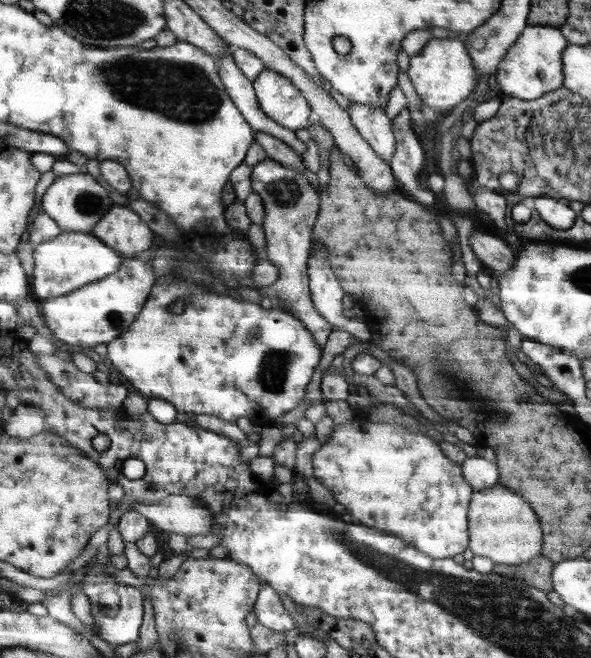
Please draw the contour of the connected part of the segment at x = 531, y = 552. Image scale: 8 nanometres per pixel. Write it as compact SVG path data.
M500 483L492 488L473 492L469 502L470 550L476 556L489 558L496 565L519 565L529 563L535 556L542 554L544 544L544 530L541 528L540 518L534 512L533 505L519 493L506 488Z

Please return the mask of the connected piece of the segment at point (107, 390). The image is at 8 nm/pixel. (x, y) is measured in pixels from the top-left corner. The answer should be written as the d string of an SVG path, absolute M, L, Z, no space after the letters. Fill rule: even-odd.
M59 354L54 355L38 355L40 358L39 363L42 370L46 370L48 374L48 380L62 392L62 395L66 395L73 401L78 401L82 406L99 409L122 409L123 400L128 395L128 390L121 384L110 384L110 386L104 386L100 382L96 382L94 376L81 372L76 368L73 361L64 361L60 358Z

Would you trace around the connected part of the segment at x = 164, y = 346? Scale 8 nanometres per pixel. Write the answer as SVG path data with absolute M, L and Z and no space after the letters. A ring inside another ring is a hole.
M164 275L159 276L157 282L153 284L151 295L137 320L119 337L119 340L108 344L108 358L113 367L137 391L140 391L147 401L153 398L160 398L160 400L172 403L177 412L218 416L218 418L226 422L234 423L238 418L248 418L255 425L263 426L268 420L276 420L276 418L284 416L288 410L292 410L292 408L296 408L300 404L300 400L306 394L306 386L308 386L308 382L312 378L312 372L314 372L314 368L316 368L316 364L320 360L320 350L318 348L320 347L318 347L318 342L314 341L314 334L309 329L306 329L306 326L298 318L292 317L289 313L284 312L282 308L275 308L274 306L271 309L262 308L262 306L252 304L252 302L244 299L238 301L234 297L230 297L230 295L212 294L208 289L198 286L196 283L181 281L174 275ZM176 300L183 300L184 302L184 307L186 308L184 308L182 314L171 314L168 310L169 306Z

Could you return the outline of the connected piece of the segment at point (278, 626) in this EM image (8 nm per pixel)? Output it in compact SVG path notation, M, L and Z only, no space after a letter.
M264 582L261 596L258 596L256 606L253 607L253 613L256 615L257 622L266 628L290 635L298 631L279 595Z

